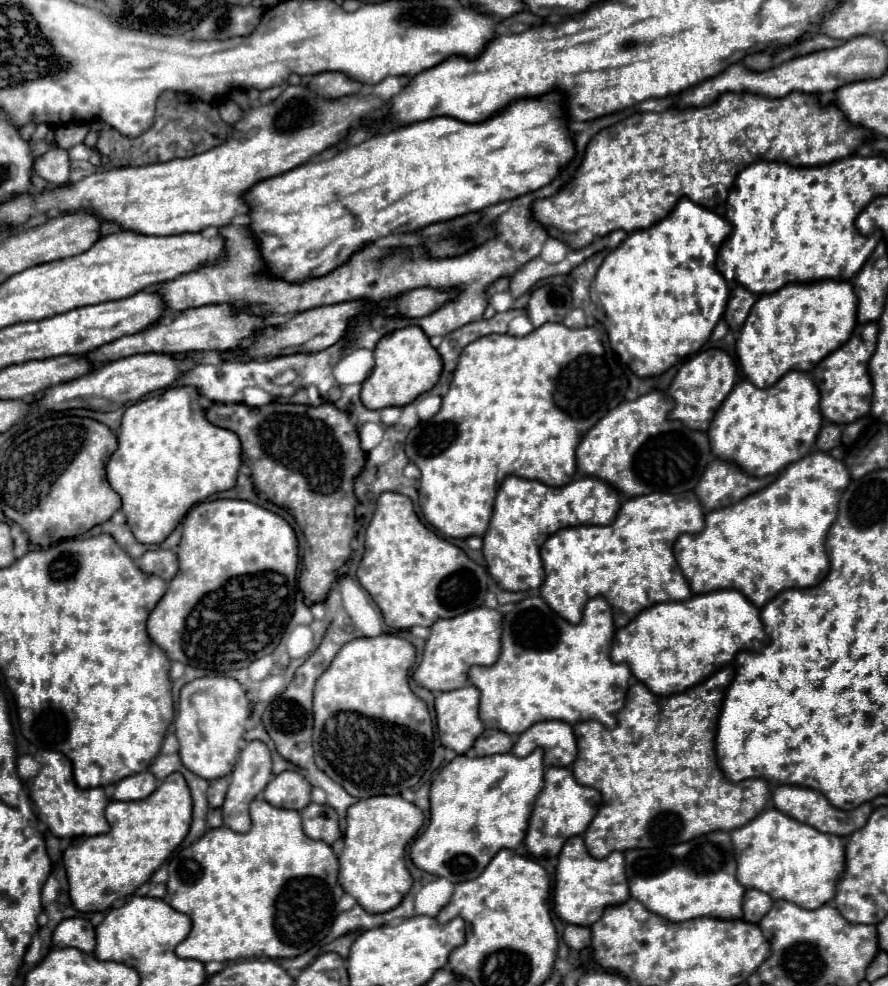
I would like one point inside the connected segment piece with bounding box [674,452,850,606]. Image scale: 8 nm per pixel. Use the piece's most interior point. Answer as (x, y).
(773, 539)

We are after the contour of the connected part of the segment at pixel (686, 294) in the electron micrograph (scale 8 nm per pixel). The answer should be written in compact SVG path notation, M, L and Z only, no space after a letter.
M680 198L666 218L650 228L628 234L628 238L604 258L594 278L596 288L591 288L590 296L597 310L605 312L599 322L606 329L612 350L636 376L646 378L662 374L676 366L680 358L700 352L708 342L730 297L726 279L714 270L718 244L722 244L726 236L730 236L726 219L688 198Z

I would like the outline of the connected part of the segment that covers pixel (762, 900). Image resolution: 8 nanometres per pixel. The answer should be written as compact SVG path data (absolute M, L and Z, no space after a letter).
M748 890L744 896L744 920L758 924L762 916L772 908L772 898L760 890Z

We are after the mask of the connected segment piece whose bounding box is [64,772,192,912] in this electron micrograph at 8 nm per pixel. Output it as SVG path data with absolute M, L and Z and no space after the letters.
M174 772L146 800L136 800L136 802L112 800L106 808L106 820L110 820L108 834L76 838L70 844L70 848L64 852L70 898L74 908L80 912L104 912L112 908L114 900L132 896L144 882L150 880L150 876L162 866L162 862L170 856L170 852L182 844L192 822L192 798L190 798L188 784L182 774Z

